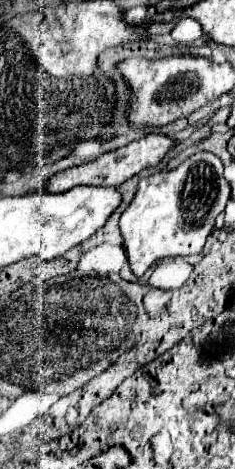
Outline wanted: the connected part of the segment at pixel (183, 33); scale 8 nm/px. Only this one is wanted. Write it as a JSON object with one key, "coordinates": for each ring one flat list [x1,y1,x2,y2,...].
{"coordinates":[[185,17,185,19,181,19,175,27,173,27,173,31,171,31,171,37,173,37,173,41,177,43,177,45,191,45,191,43,195,43,199,37,201,37,201,25,199,25,199,21,197,19,193,19,193,17]]}

